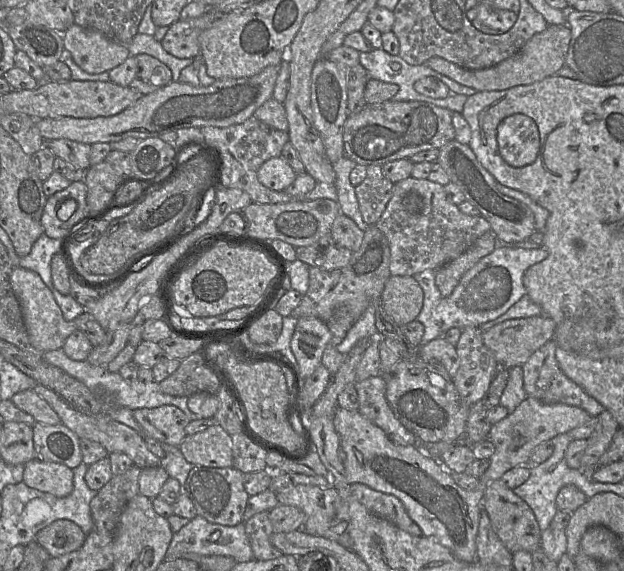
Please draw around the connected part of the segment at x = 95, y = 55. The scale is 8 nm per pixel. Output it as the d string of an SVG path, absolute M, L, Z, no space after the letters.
M76 23L63 33L63 42L73 61L90 74L109 72L131 56L127 44Z

